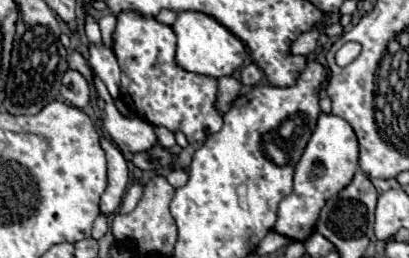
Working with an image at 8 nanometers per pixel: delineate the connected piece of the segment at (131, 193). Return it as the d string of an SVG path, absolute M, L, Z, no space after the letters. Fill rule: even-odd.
M133 183L133 185L131 185L131 189L127 191L127 195L125 195L125 199L123 199L121 213L129 213L129 211L135 209L135 205L137 205L137 201L139 201L139 197L141 197L141 191L143 191L143 187L141 187L139 183Z

